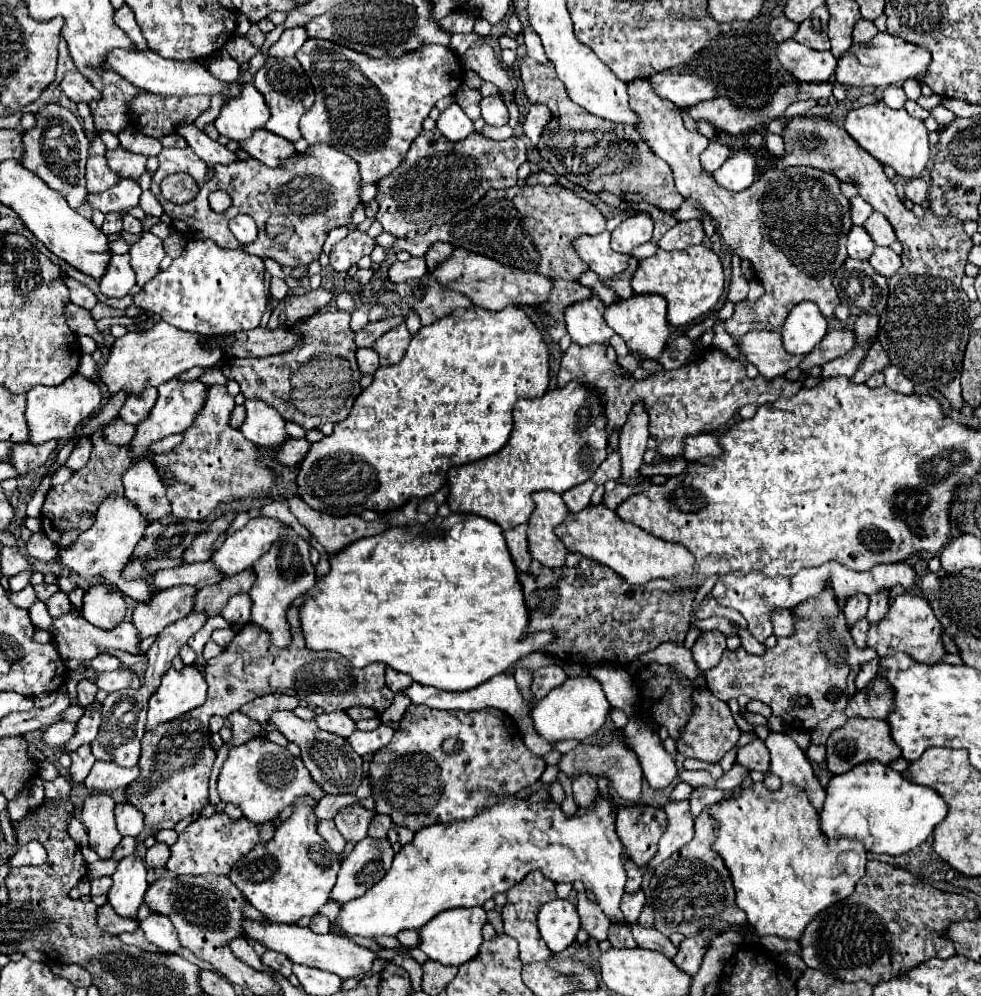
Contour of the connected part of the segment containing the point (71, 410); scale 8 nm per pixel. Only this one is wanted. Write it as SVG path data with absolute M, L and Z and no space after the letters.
M81 373L71 375L71 379L65 379L57 387L45 387L35 385L31 391L27 391L27 425L29 425L29 441L31 443L45 443L49 439L69 439L75 435L75 429L81 425L83 419L87 419L101 403L101 387L83 377Z

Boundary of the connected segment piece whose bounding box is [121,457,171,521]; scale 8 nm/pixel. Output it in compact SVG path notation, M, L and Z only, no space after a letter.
M147 457L135 459L127 467L127 471L121 475L121 481L125 487L127 499L131 499L143 513L151 515L151 521L171 513L159 473Z

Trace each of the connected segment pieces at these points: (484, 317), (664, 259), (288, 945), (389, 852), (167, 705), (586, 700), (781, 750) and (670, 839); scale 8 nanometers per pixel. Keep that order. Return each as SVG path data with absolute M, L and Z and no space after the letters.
M507 305L501 311L471 307L471 309L453 311L451 315L435 321L433 325L421 327L417 331L417 335L411 337L411 343L409 343L401 363L399 365L389 365L389 367L379 367L373 373L373 383L367 389L363 389L361 395L355 399L349 417L345 421L337 423L335 431L329 437L323 437L321 441L311 445L311 451L307 453L307 459L303 459L301 471L299 471L299 477L297 477L299 495L309 507L313 507L313 509L317 509L321 513L331 513L331 515L359 515L365 509L393 511L393 509L399 509L401 505L405 505L407 499L411 499L411 497L427 497L427 495L435 493L437 489L441 489L445 485L449 467L473 463L477 459L483 459L483 457L493 455L495 451L499 451L507 443L507 439L511 435L511 429L513 429L511 411L513 411L515 401L519 397L537 399L547 391L547 385L549 385L549 349L547 349L547 345L543 341L541 331L537 329L537 325L529 319L529 315L521 307Z
M693 245L683 251L657 249L653 257L641 261L633 275L631 287L635 293L657 293L667 299L667 317L671 325L691 325L701 315L711 313L725 289L725 275L721 259L705 245Z
M247 919L243 923L243 931L245 931L245 937L253 937L253 939L261 941L267 949L285 953L293 963L301 963L307 967L329 971L329 973L339 975L341 979L351 979L351 977L359 977L359 975L367 973L371 969L373 961L377 959L375 951L361 947L351 939L343 939L343 937L337 937L333 933L317 935L309 927L283 925L283 923L257 923L257 921Z
M365 837L355 845L351 855L341 861L337 883L331 891L331 899L347 903L363 895L389 871L393 861L393 849L389 839Z
M185 665L181 671L169 669L161 679L159 689L149 699L145 731L153 731L157 725L173 721L203 705L205 695L207 683L195 665Z
M575 677L575 679L567 679L563 687L555 687L543 699L535 701L531 709L531 719L535 731L545 741L555 745L559 741L567 741L567 739L583 741L585 737L595 735L603 727L607 713L609 713L609 701L603 689L599 687L599 681L595 681L593 677Z
M769 733L765 745L771 753L771 773L777 775L783 783L799 785L807 793L809 803L817 809L817 813L821 813L825 789L821 787L809 759L797 747L797 743L785 733Z
M667 801L663 809L667 813L669 827L659 841L659 853L649 863L651 869L657 867L659 863L663 863L673 851L677 851L679 847L689 843L695 835L695 823L693 823L693 817L689 811L689 801Z

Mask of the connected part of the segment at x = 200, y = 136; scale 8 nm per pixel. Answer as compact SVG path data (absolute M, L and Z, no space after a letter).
M195 125L179 127L177 133L185 137L185 141L189 143L189 147L193 149L193 153L195 153L199 159L203 159L207 165L217 165L217 163L229 165L229 163L235 163L235 161L237 161L237 155L235 155L233 151L229 151L229 149L223 147L221 143L209 139L203 131L195 129Z

